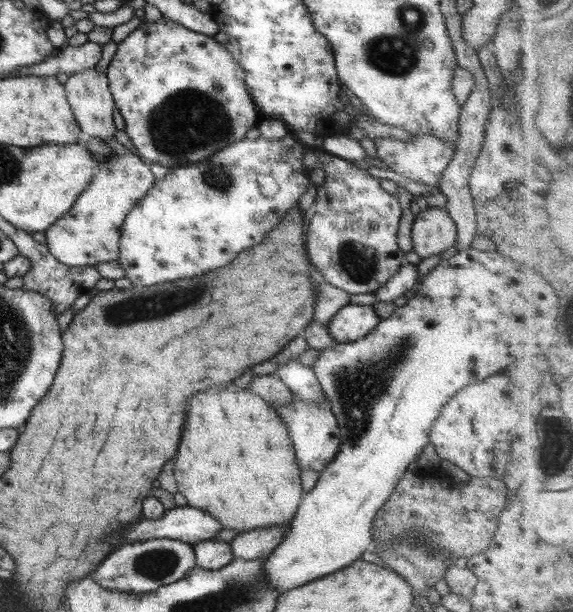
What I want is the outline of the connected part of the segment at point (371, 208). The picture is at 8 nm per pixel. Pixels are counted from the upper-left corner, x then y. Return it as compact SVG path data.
M310 147L319 154L319 168L325 172L325 182L316 185L315 202L311 207L304 240L306 250L315 272L319 272L326 282L341 288L349 294L369 294L386 284L406 262L405 255L398 248L397 233L402 217L399 199L386 192L379 178L372 177L367 169L353 165L351 161L333 156L319 148Z

